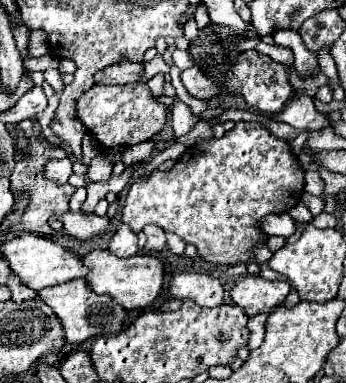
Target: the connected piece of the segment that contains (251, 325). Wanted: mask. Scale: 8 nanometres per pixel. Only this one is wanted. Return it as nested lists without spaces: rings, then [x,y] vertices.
[[[276,308],[271,309],[266,313],[260,313],[254,318],[249,319],[247,323],[247,327],[250,329],[250,338],[247,345],[249,350],[257,349],[262,344],[265,336],[265,322],[267,316],[272,311],[275,311],[275,309]]]

